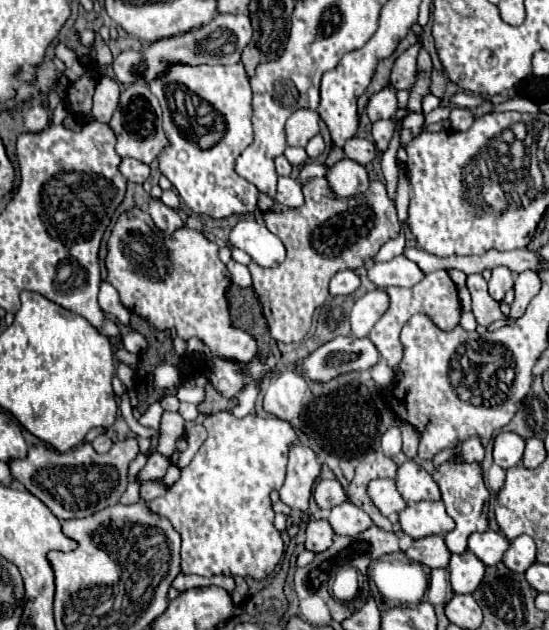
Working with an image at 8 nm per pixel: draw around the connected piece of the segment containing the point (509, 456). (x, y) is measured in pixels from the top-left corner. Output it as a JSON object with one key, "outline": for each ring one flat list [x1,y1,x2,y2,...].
{"outline":[[503,431,495,437,493,459,499,467,509,469,509,467,515,467,515,465,521,463,523,449,525,449,525,439,523,437,517,437,517,433]]}

